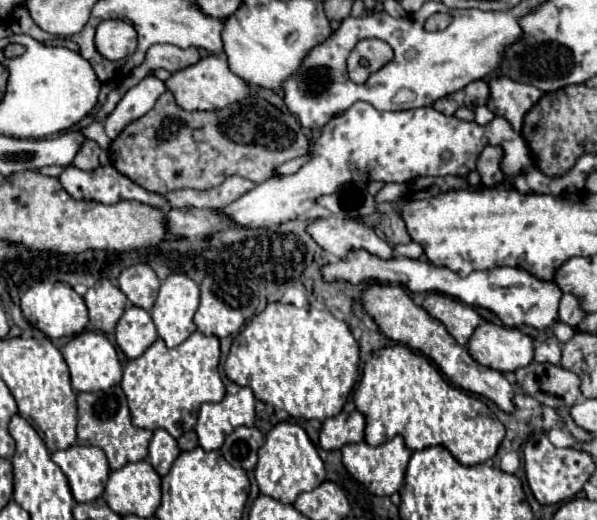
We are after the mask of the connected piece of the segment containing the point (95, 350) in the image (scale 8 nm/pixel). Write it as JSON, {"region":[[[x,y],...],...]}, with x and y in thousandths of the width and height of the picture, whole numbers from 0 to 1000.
{"region":[[[137,638],[137,642],[127,642],[104,669],[104,681],[107,681],[107,692],[111,692],[114,708],[117,708],[121,750],[124,754],[181,750],[184,742],[194,742],[204,731],[204,704],[201,704],[194,669],[171,638]]]}

